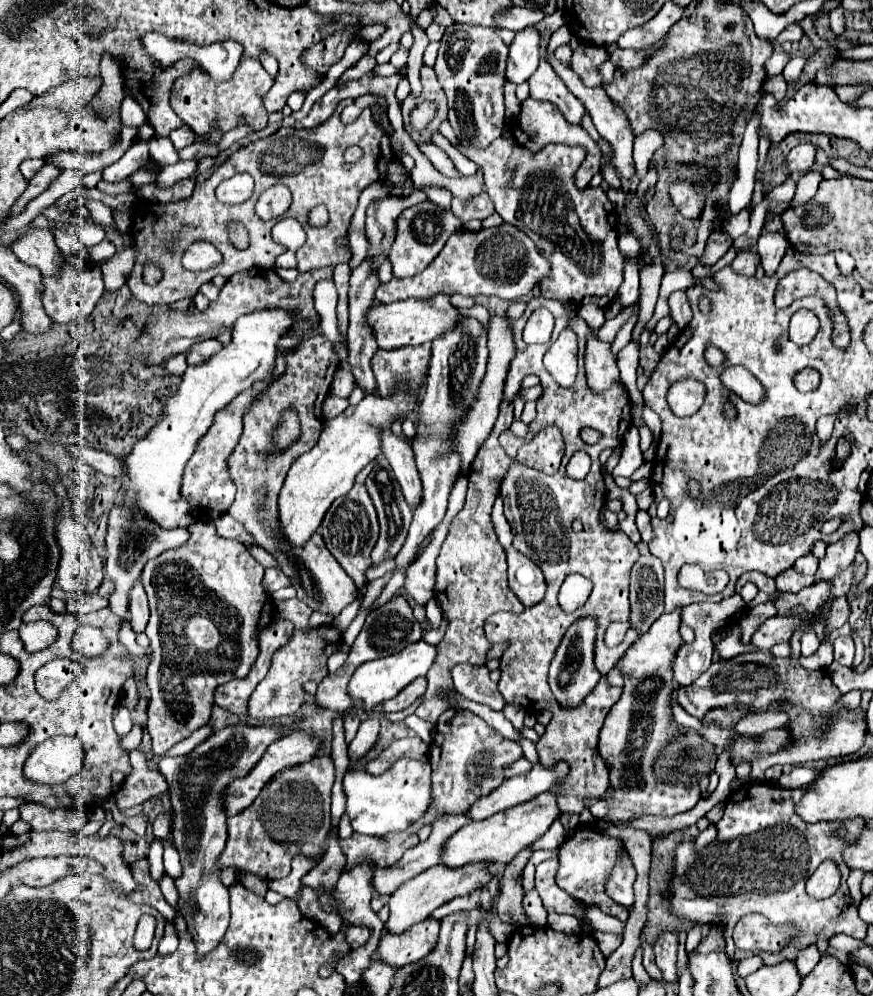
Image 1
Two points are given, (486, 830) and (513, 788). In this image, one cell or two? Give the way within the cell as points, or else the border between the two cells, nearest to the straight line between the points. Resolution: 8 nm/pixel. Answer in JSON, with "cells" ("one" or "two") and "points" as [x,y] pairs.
{"cells":"two","points":[[472,821],[482,821],[484,818],[489,818],[498,812],[503,812],[511,807],[529,802],[540,794]]}

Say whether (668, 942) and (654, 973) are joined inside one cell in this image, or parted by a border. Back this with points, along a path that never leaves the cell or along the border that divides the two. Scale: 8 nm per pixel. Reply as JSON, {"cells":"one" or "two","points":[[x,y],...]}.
{"cells":"two","points":[[655,959],[658,968],[660,968],[660,970],[662,971],[663,981]]}

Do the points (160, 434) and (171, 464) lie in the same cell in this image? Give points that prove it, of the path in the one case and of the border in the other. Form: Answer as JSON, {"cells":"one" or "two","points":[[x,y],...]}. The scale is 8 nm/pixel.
{"cells":"one","points":[[164,449]]}

